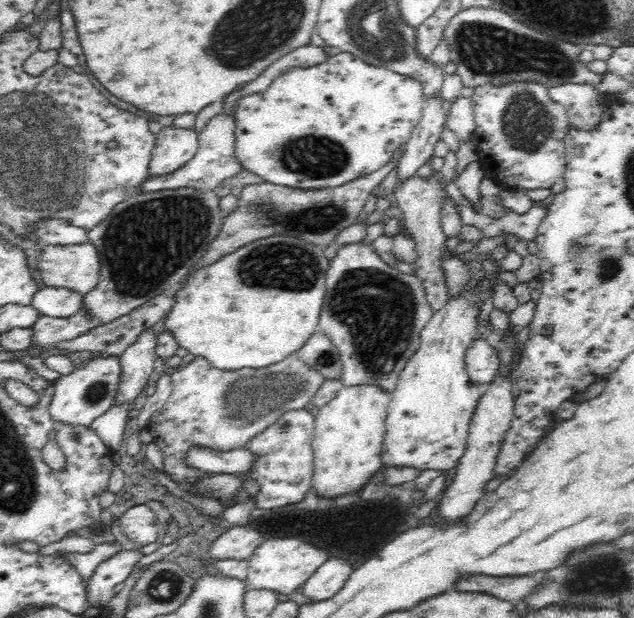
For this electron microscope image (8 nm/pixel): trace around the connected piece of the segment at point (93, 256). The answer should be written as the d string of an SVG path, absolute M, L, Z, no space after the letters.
M90 240L68 246L46 245L36 263L45 285L62 286L86 294L94 290L100 282L100 253L95 243Z

